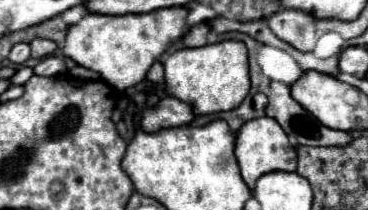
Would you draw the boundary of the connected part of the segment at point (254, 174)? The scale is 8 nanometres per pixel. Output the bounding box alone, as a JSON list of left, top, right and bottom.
[235,117,297,189]

